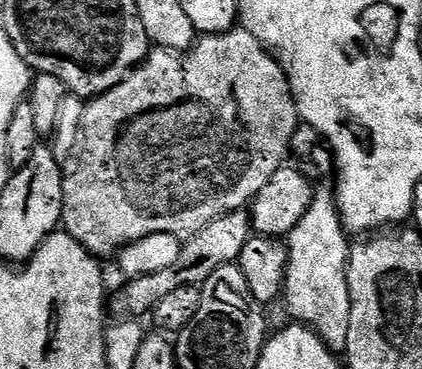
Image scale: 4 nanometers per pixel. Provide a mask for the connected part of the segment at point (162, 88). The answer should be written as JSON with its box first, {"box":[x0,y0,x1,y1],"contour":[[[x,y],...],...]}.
{"box":[62,28,301,260],"contour":[[[232,28],[223,34],[204,34],[189,50],[164,50],[155,48],[148,53],[140,66],[128,74],[121,84],[109,88],[109,92],[90,99],[83,107],[83,132],[81,153],[74,163],[75,171],[63,179],[63,220],[62,229],[77,244],[81,244],[93,257],[100,260],[114,259],[123,247],[154,234],[172,234],[181,240],[192,238],[201,228],[213,224],[221,216],[234,210],[244,209],[269,184],[273,172],[277,172],[288,161],[291,154],[291,141],[301,125],[299,110],[295,106],[295,97],[291,94],[291,85],[278,62],[248,30]]]}

